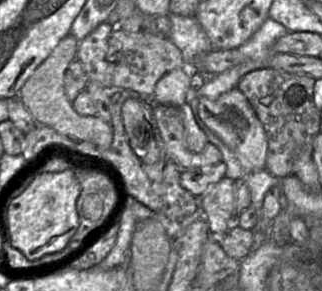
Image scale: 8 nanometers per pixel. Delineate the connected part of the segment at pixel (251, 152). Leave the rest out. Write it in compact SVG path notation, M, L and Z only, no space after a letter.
M238 87L224 92L217 98L200 97L198 110L204 123L235 154L244 168L251 172L266 169L267 138L264 127Z

